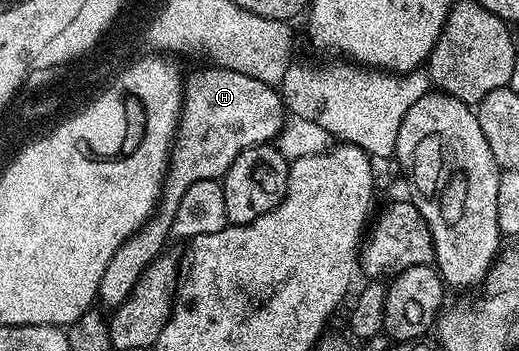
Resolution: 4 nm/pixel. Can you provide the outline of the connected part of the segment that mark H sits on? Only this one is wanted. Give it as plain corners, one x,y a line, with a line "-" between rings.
207,67
202,72
194,73
189,80
187,77
183,85
184,100
180,103
180,125
176,128
176,139
172,145
164,186
160,190
160,200
152,212
152,217
129,240
122,242
118,250
114,250
114,258
110,258
100,279
98,296
101,301
112,300
113,305
123,302
132,293
140,275
147,270
154,257
165,251
167,244
164,243
172,236
172,223
178,214
178,202
182,202
182,194
186,194
186,190
190,190
194,182
220,180
230,170
230,166
234,166
234,158
238,158
242,150
275,141
277,134
282,130
286,109
283,98
273,85
232,69

